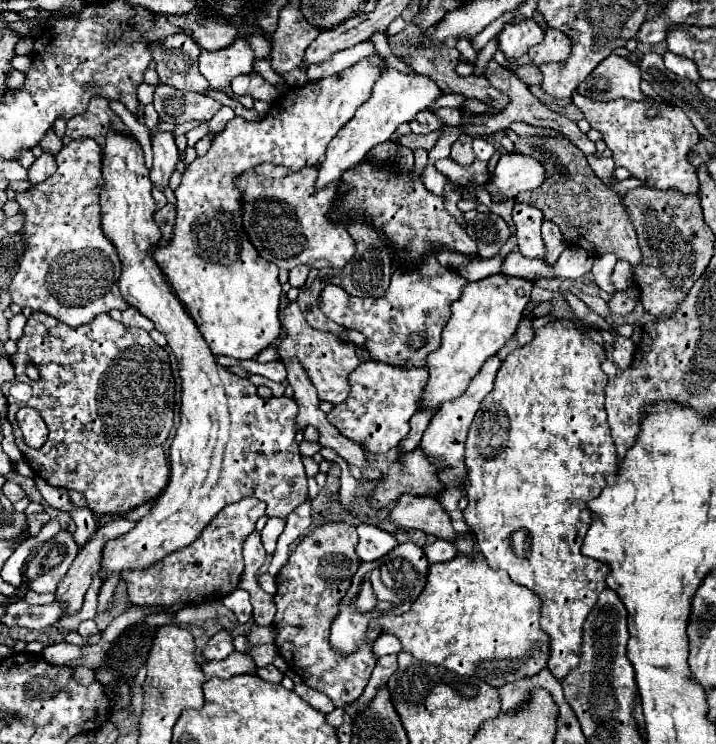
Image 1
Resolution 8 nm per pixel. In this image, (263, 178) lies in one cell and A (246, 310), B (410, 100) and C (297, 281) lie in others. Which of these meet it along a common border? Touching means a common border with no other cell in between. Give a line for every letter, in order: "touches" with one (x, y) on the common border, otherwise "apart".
A: touches (241, 203)
B: touches (317, 177)
C: touches (298, 264)

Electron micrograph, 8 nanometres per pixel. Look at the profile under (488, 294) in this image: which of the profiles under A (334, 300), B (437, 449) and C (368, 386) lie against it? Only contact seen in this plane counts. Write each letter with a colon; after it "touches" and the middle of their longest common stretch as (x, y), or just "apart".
A: touches (444, 324)
B: touches (468, 384)
C: touches (424, 387)

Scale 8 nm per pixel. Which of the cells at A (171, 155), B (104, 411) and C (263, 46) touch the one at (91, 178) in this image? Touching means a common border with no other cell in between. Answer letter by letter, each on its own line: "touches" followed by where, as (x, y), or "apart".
A: apart
B: touches (64, 321)
C: apart

